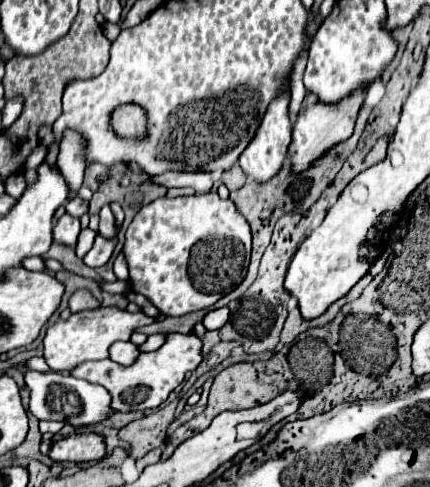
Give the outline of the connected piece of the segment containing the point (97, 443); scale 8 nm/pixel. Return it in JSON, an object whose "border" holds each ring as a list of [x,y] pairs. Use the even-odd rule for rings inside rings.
{"border":[[[96,433],[66,437],[62,441],[56,441],[50,449],[50,459],[54,461],[86,463],[86,461],[100,461],[104,455],[106,455],[104,439]]]}

